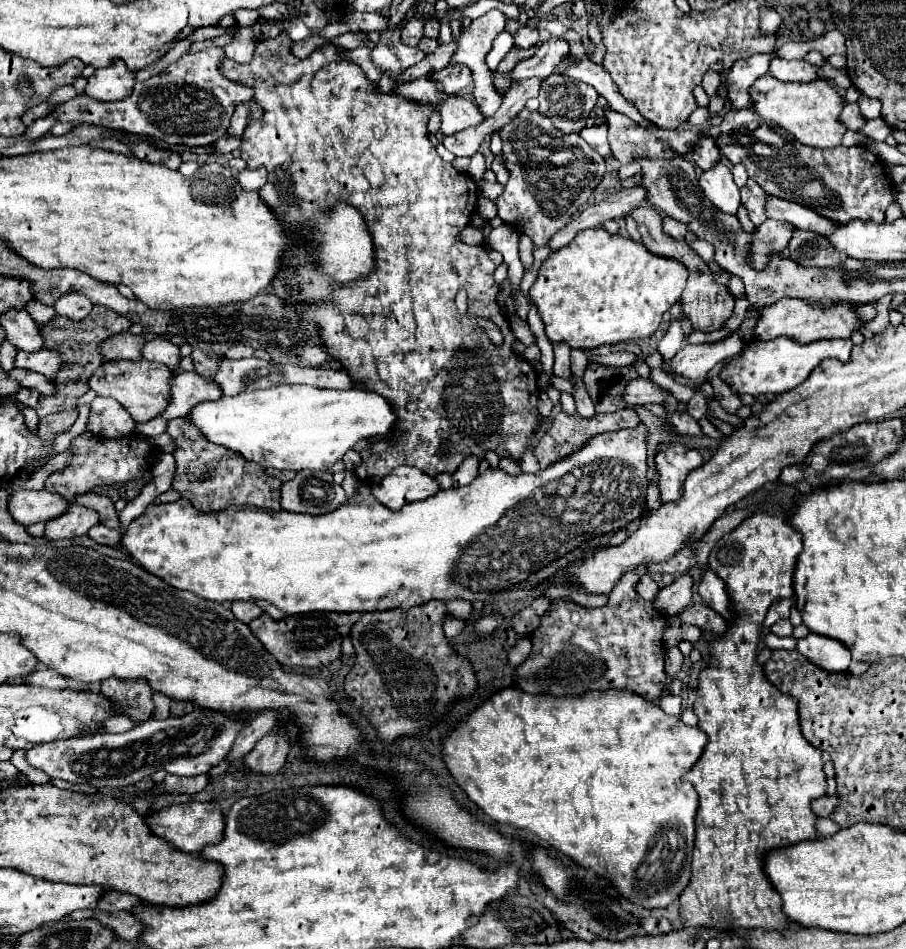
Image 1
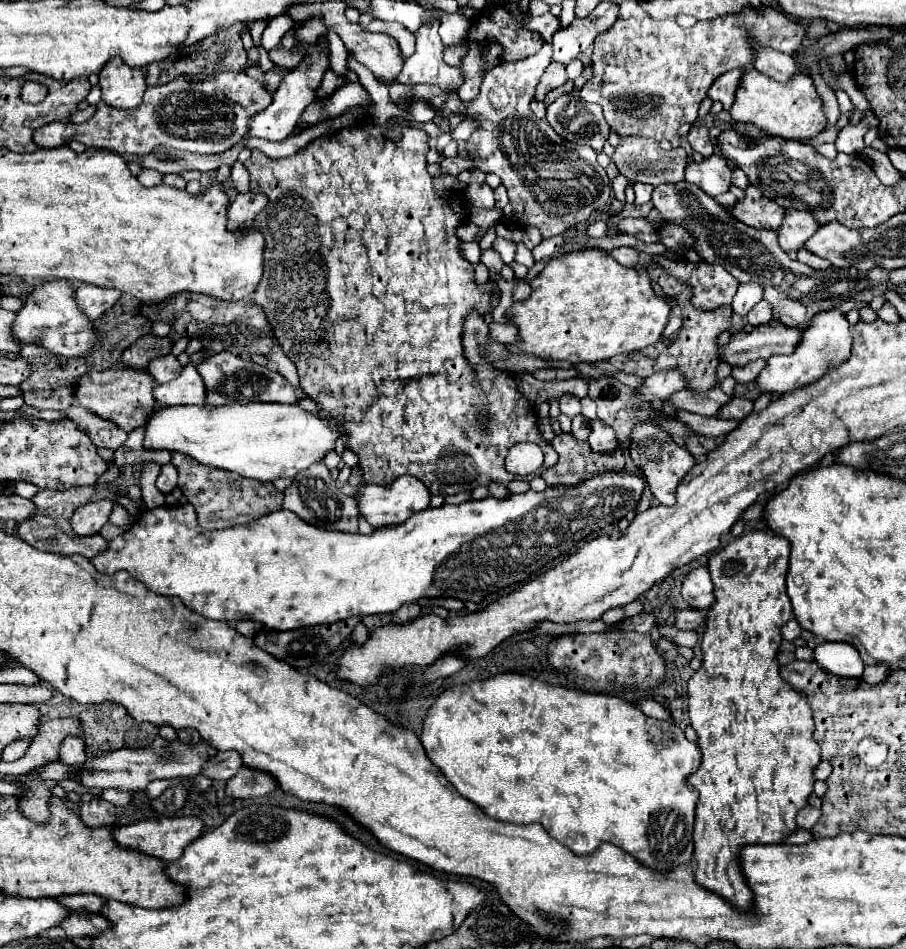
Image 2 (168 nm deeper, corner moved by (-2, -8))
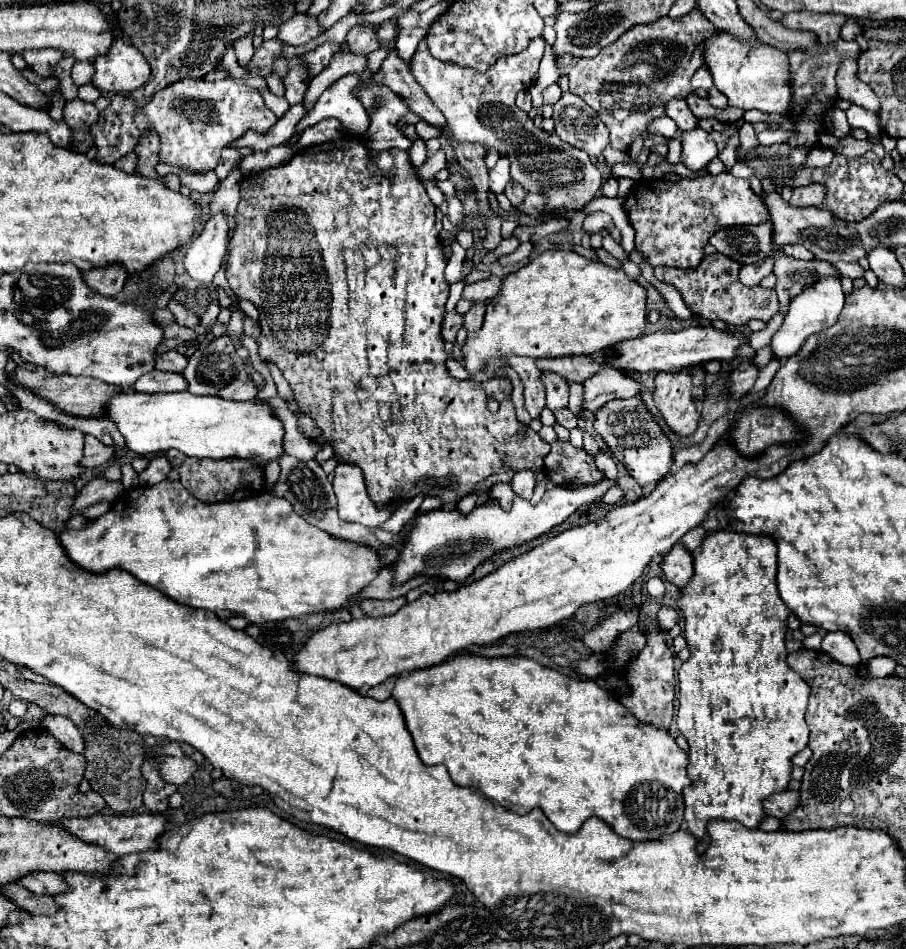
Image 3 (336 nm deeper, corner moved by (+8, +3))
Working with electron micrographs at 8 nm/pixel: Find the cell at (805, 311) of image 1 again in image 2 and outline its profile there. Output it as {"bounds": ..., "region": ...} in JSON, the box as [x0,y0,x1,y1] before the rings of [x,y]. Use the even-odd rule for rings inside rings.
{"bounds":[717,321,801,367],"region":[[[773,321],[753,329],[751,333],[731,333],[727,345],[717,345],[717,355],[719,361],[729,363],[731,367],[741,367],[757,359],[769,359],[771,355],[791,355],[801,333],[801,329]]]}

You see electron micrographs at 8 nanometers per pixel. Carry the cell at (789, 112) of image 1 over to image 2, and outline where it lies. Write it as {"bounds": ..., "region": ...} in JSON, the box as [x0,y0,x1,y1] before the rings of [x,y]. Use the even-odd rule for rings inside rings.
{"bounds":[729,65,825,139],"region":[[[753,65],[743,69],[743,79],[739,83],[739,89],[735,91],[735,103],[729,109],[729,115],[733,121],[741,123],[753,123],[767,131],[773,137],[783,139],[811,139],[817,133],[825,129],[825,113],[823,103],[813,87],[813,81],[807,73],[797,71],[787,85],[777,83],[775,79],[759,73],[753,69]]]}

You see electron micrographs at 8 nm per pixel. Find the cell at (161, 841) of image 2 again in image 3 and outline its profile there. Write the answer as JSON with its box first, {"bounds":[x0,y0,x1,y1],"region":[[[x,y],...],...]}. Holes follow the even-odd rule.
{"bounds":[57,812,167,856],"region":[[[149,812],[133,814],[133,816],[125,816],[125,814],[109,814],[109,816],[107,814],[95,814],[95,816],[89,816],[89,818],[63,818],[57,824],[63,826],[65,830],[69,830],[71,834],[75,834],[77,838],[81,838],[83,842],[97,844],[97,846],[105,848],[107,852],[111,852],[115,856],[157,850],[157,840],[167,830],[167,818],[161,816],[161,814],[149,814]]]}

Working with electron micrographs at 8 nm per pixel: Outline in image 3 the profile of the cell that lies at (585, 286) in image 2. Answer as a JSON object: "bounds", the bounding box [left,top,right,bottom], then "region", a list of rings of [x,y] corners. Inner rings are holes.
{"bounds":[461,250,645,374],"region":[[[547,250],[527,266],[503,278],[501,292],[487,306],[483,328],[467,336],[461,352],[465,356],[467,372],[475,374],[483,368],[483,362],[493,356],[529,356],[533,360],[575,354],[589,356],[607,346],[641,336],[645,324],[645,288],[631,280],[623,270],[615,270],[601,260],[583,258],[571,250]]]}

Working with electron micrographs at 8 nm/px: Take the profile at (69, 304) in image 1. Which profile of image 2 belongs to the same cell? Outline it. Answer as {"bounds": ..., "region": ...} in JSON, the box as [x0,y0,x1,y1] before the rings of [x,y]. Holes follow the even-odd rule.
{"bounds":[77,285,121,319],"region":[[[79,285],[77,289],[77,303],[79,307],[83,307],[83,311],[91,317],[91,319],[99,319],[99,315],[103,315],[105,311],[109,311],[121,297],[121,291],[115,289],[103,289],[103,287],[95,287],[95,285]]]}

